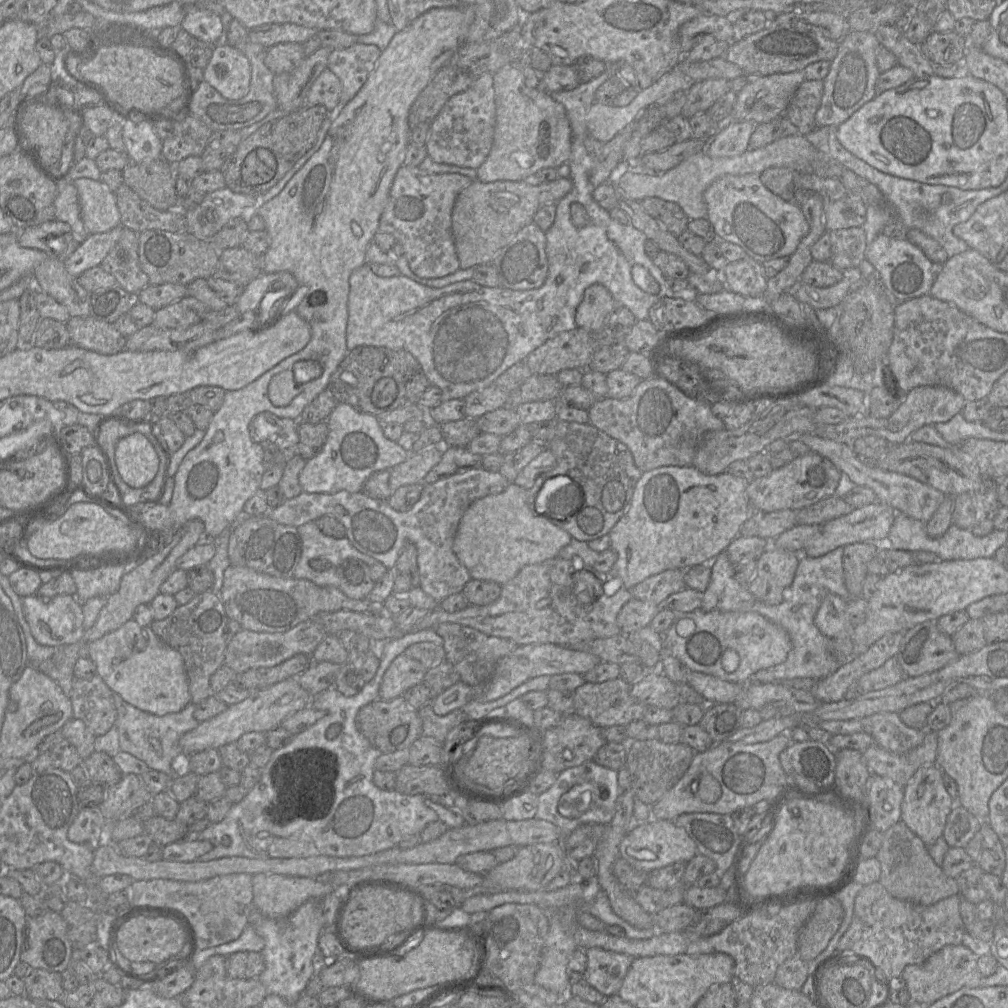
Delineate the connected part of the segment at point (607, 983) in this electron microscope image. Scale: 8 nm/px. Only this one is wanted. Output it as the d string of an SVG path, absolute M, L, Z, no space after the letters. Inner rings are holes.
M588 948L585 954L588 961L582 980L606 997L618 994L635 957L602 948Z

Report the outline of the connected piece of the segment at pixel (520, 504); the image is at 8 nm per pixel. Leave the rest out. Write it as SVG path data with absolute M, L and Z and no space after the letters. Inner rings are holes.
M510 483L502 493L478 499L468 507L459 522L452 548L471 578L493 581L502 586L512 580L524 566L558 557L559 551L567 546L571 539L568 532L552 524L545 517L537 515L529 507L527 491L524 488Z

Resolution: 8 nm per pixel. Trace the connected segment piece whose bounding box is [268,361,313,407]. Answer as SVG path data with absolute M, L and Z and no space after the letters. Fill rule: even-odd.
M313 361L296 362L292 368L275 375L271 379L268 387L268 396L274 406L288 406L292 400L305 389L305 384L296 382L294 371L298 371L299 366L312 362Z

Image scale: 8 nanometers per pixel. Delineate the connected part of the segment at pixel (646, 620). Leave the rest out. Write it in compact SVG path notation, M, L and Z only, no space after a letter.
M632 598L622 607L617 616L621 633L627 635L648 626L660 609L661 606L652 602Z

